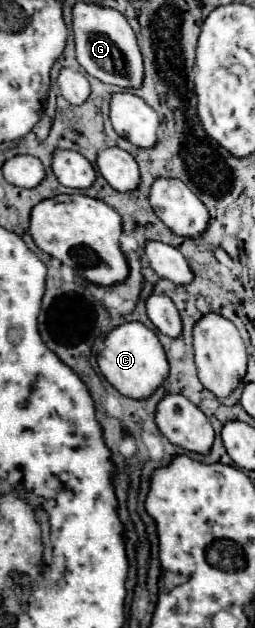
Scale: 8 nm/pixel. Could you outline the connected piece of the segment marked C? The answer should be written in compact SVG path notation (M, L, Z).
M126 322L114 328L106 340L106 348L98 354L98 366L104 378L124 396L134 400L150 398L156 388L168 378L168 360L158 336L140 322Z

